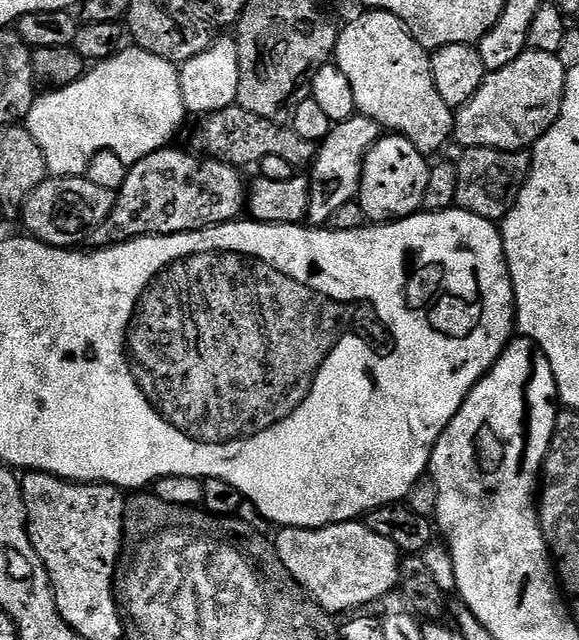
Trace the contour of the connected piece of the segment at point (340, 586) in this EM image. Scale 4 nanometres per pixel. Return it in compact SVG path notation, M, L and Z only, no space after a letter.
M350 521L348 523L332 523L326 527L283 527L276 532L275 546L277 548L277 556L279 561L283 561L283 565L287 565L287 569L291 573L291 577L295 577L295 581L299 581L299 585L309 592L309 595L324 611L330 613L338 613L337 611L349 611L345 613L353 613L356 607L365 607L368 603L373 603L376 599L381 599L389 590L396 588L401 581L401 560L402 552L397 550L395 545L391 545L391 541L387 541L387 537L379 537L379 533L375 533L364 522Z

